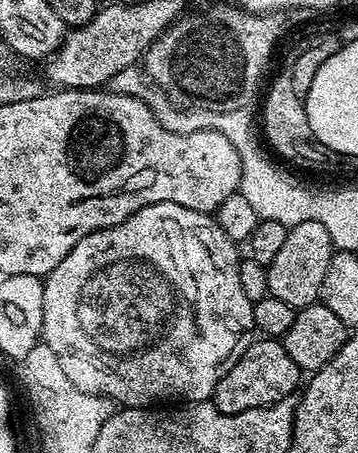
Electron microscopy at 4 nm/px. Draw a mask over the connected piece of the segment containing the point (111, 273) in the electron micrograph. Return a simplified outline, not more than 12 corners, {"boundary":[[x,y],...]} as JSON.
{"boundary":[[161,201],[44,278],[80,391],[206,403],[252,343],[239,246]]}

